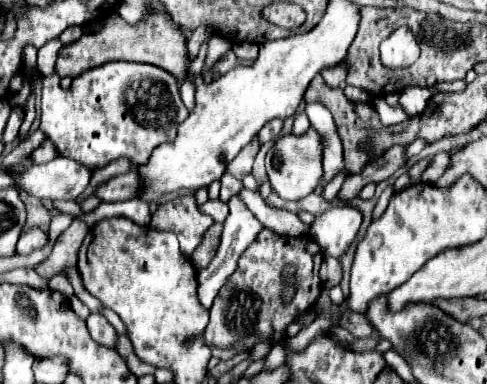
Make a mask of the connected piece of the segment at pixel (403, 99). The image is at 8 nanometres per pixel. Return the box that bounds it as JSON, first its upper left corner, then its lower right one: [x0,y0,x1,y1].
[400,88,432,116]

